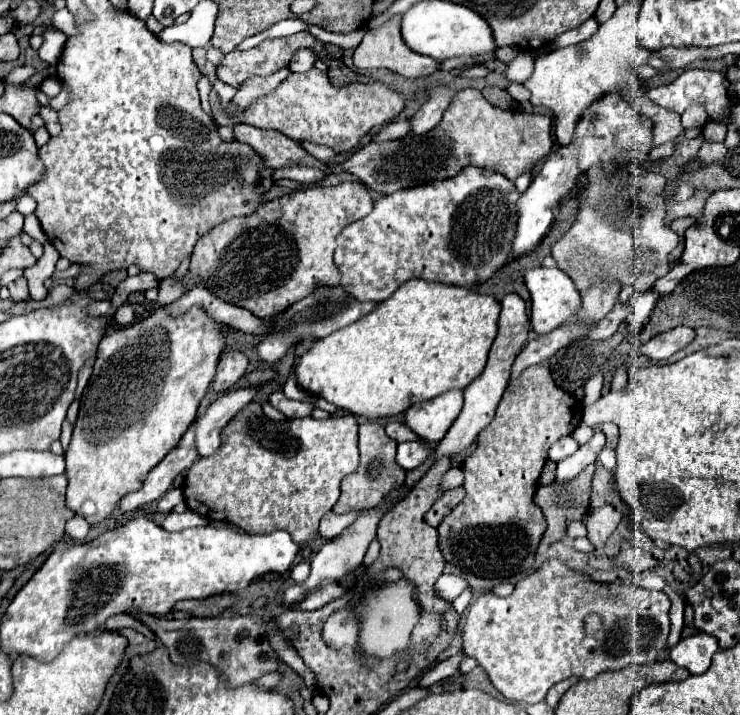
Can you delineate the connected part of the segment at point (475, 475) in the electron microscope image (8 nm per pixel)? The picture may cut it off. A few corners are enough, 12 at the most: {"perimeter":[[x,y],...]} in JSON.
{"perimeter":[[544,363],[510,379],[438,525],[448,563],[532,569],[532,501],[582,403]]}

